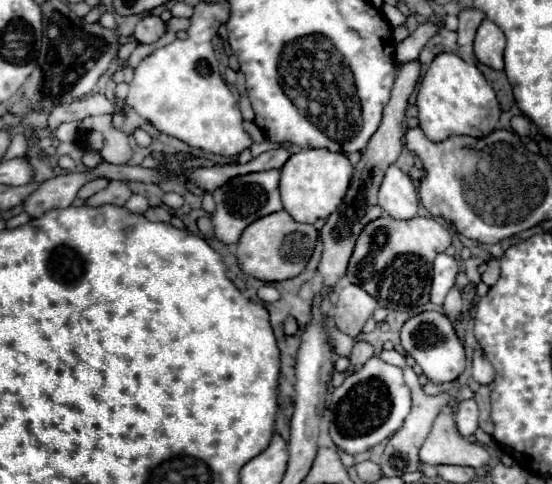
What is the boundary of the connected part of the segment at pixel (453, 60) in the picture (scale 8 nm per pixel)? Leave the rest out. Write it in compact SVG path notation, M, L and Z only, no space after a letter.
M440 53L434 57L420 81L416 105L420 129L434 143L440 143L452 135L468 135L480 139L496 129L500 117L496 93L484 79L482 71L474 63L468 65L454 53Z

